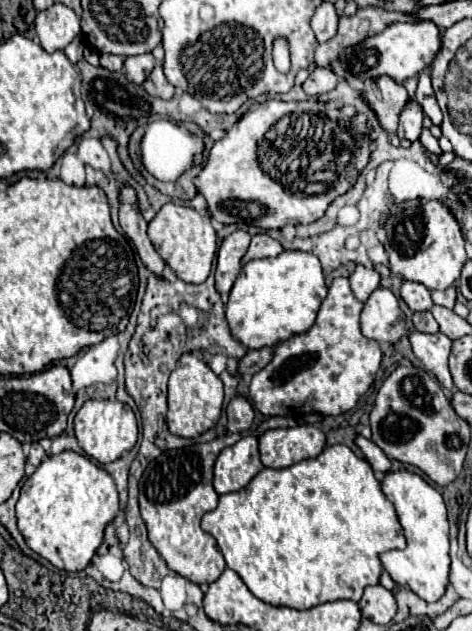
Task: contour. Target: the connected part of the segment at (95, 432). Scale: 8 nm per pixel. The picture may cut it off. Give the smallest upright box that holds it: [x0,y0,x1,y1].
[73,400,137,464]

